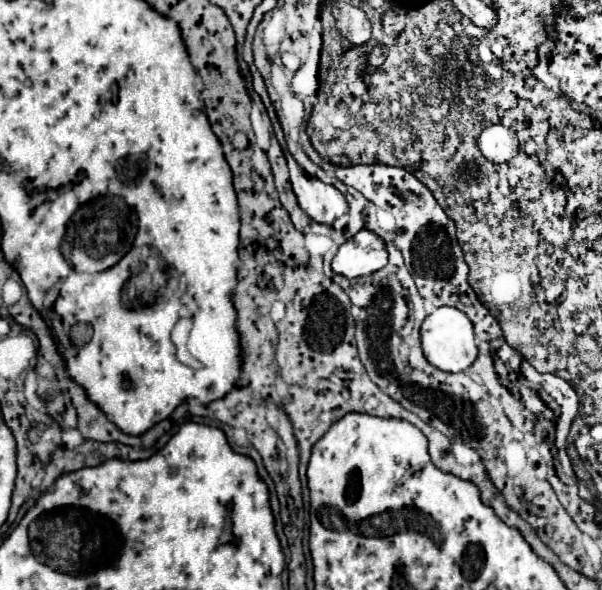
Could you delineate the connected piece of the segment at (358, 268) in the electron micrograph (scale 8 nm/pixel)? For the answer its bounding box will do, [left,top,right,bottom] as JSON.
[332,230,388,278]

